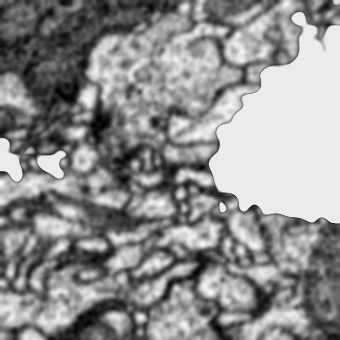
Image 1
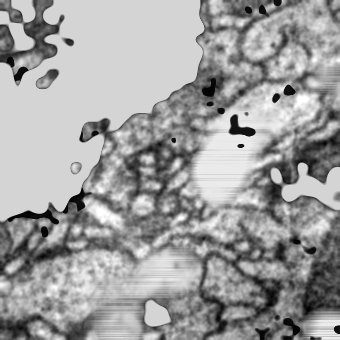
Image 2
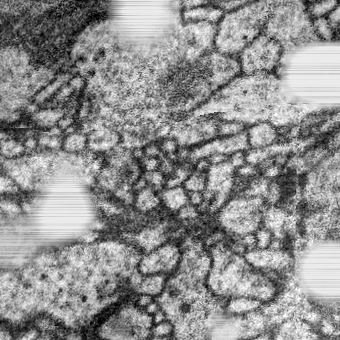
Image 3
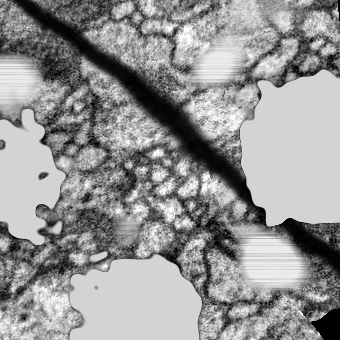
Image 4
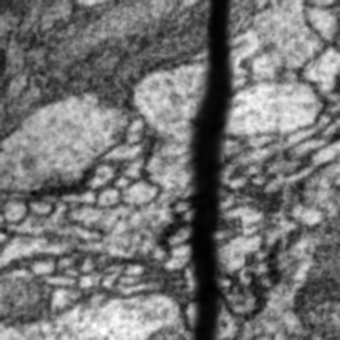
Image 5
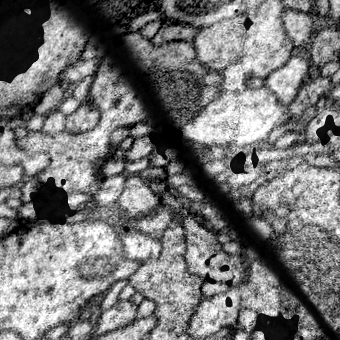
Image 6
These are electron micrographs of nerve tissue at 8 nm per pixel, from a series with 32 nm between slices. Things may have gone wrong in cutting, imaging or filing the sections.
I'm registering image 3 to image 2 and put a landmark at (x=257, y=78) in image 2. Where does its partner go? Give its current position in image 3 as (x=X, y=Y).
(x=230, y=71)

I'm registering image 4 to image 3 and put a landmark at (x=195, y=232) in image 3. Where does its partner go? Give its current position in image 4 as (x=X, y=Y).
(x=190, y=241)

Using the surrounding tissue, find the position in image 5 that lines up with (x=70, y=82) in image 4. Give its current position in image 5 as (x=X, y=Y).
(x=122, y=115)

